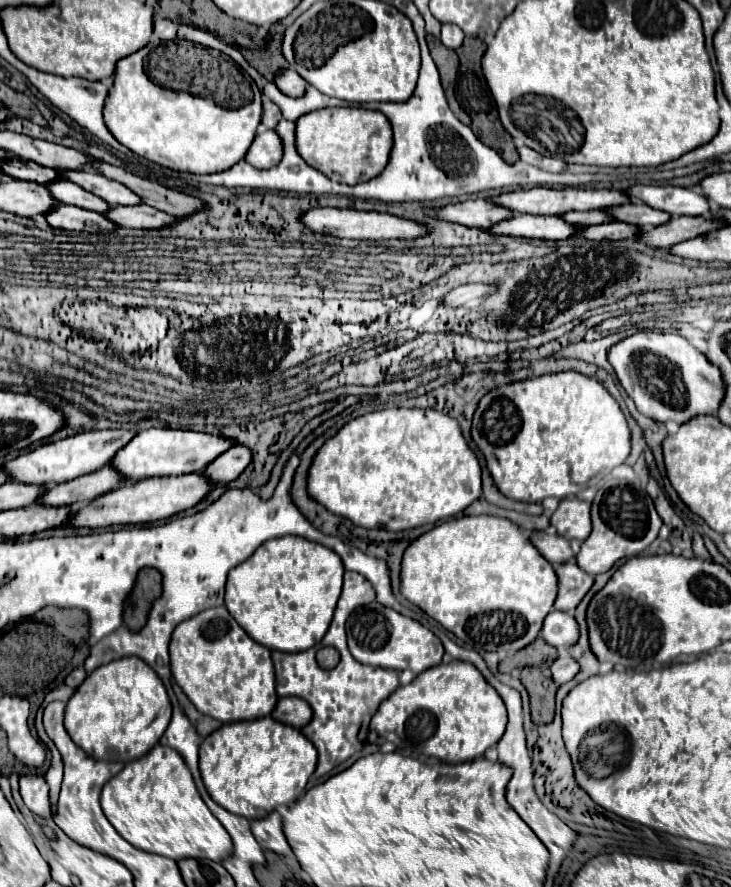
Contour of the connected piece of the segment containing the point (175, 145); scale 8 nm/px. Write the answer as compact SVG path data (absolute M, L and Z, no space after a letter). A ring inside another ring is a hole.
M150 47L118 61L114 87L104 111L110 133L134 153L174 171L196 175L220 173L242 161L260 125L260 93L256 91L254 99L240 109L224 109L212 99L164 89L144 71L144 57L148 53Z

